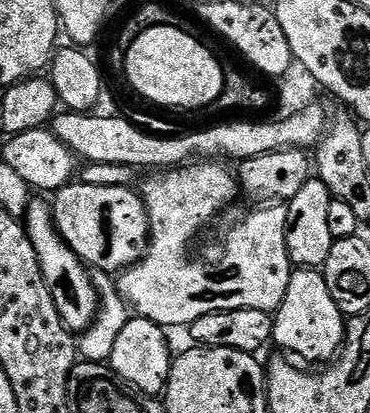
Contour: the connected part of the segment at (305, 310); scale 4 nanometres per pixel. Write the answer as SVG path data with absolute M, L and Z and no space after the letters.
M298 268L291 273L288 292L284 292L284 300L279 304L273 320L273 345L278 345L282 349L279 351L287 355L299 354L303 363L326 364L337 359L342 344L346 341L347 319L340 312L336 300L332 300L332 292L328 292L326 278L318 268Z

